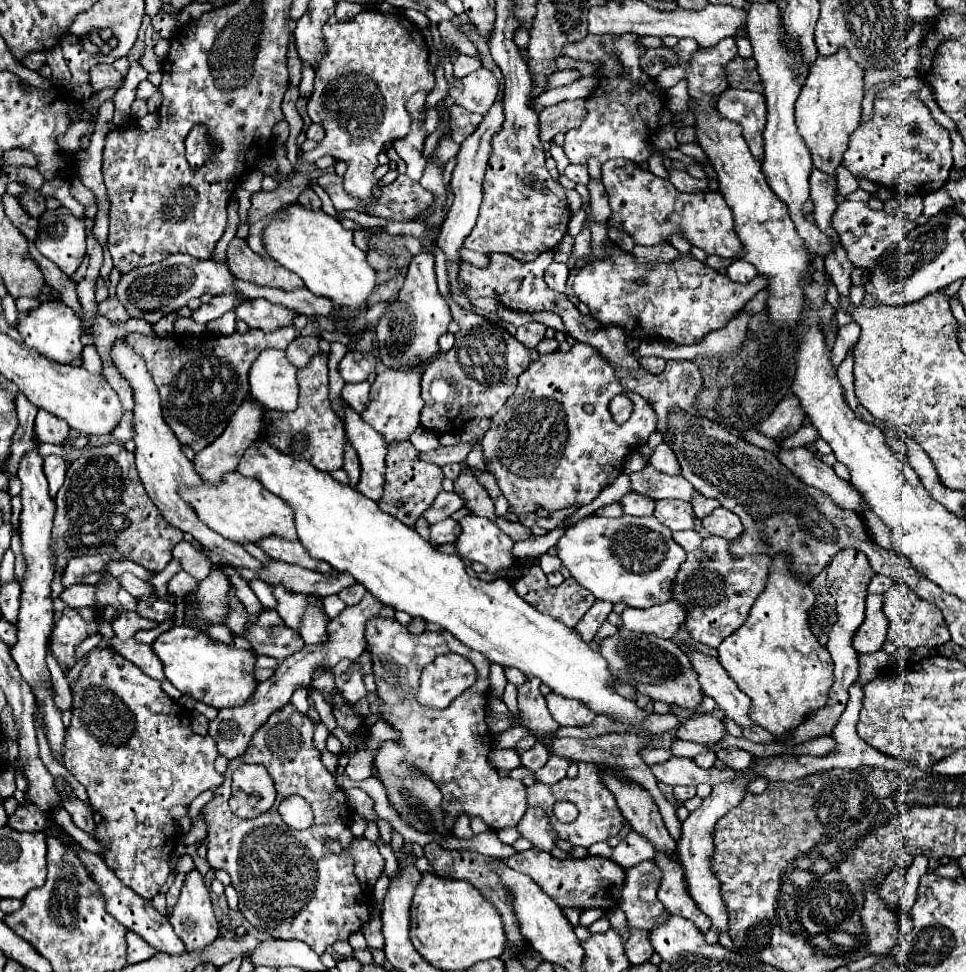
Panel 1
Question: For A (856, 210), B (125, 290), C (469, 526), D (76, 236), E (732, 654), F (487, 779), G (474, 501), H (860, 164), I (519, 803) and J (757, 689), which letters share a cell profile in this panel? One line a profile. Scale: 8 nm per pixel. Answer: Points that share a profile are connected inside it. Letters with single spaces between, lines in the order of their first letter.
A
B
C
D
E J
F I
G
H

